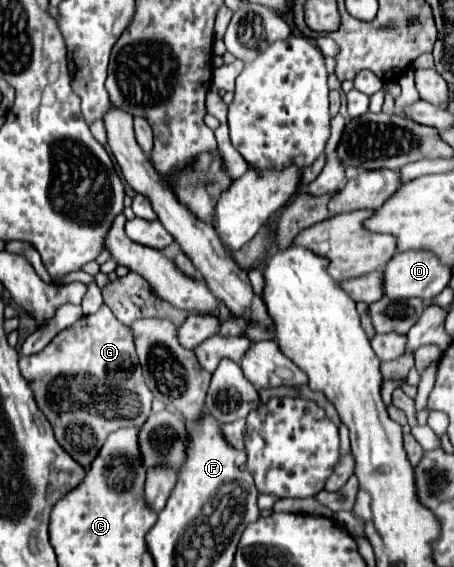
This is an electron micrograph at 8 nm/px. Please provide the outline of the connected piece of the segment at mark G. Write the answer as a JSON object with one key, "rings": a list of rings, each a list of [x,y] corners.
{"rings":[[[101,305],[97,313],[81,317],[75,325],[57,333],[41,353],[21,357],[19,369],[33,391],[37,407],[51,423],[57,443],[85,469],[89,469],[109,433],[121,427],[141,427],[151,413],[153,393],[143,379],[135,345],[131,341],[131,331],[115,319],[107,305]]]}

